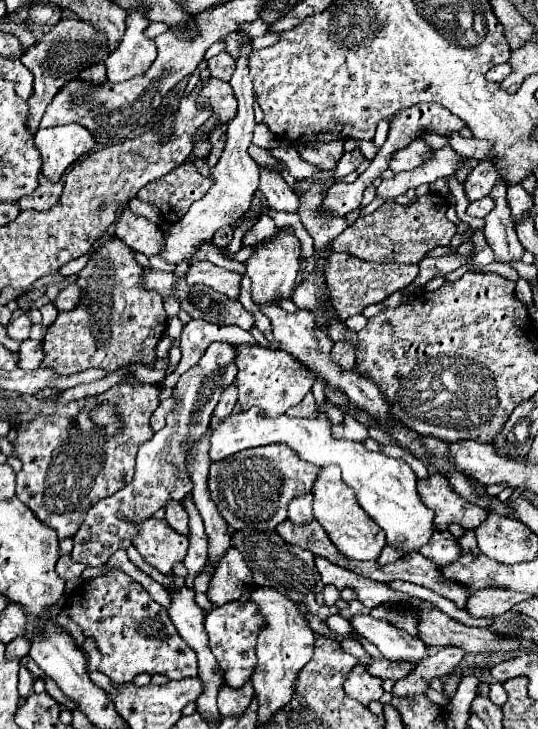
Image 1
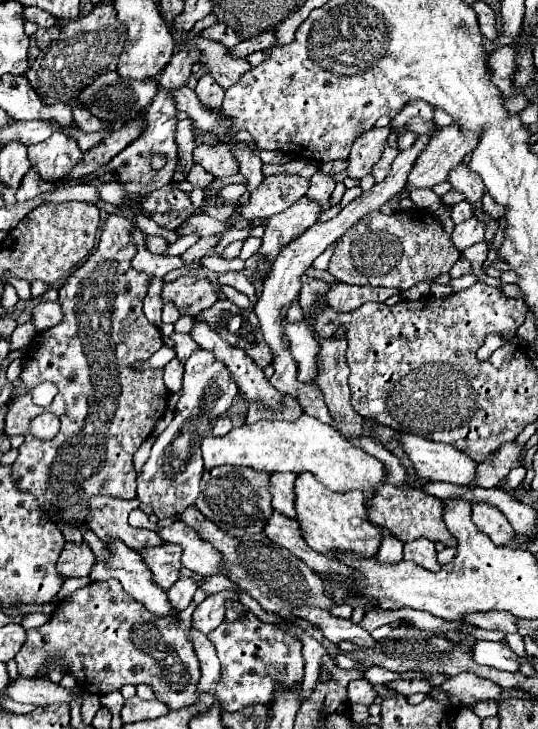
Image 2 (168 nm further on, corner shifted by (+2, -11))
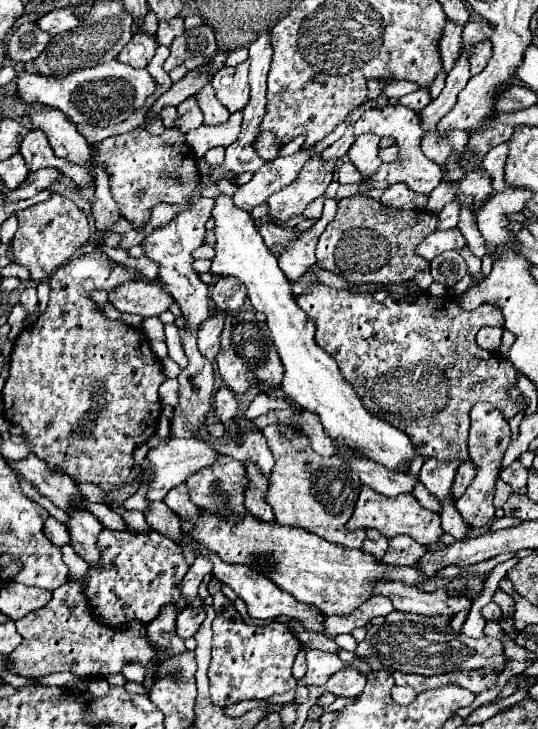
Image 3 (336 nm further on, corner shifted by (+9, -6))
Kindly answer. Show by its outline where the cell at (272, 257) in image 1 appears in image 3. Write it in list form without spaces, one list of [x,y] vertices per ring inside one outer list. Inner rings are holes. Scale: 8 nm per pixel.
[[[312,158],[304,164],[300,170],[300,178],[292,182],[292,186],[286,186],[284,190],[272,194],[268,198],[268,216],[274,224],[282,226],[288,220],[300,216],[306,206],[322,196],[332,182],[332,172],[336,168],[336,162],[326,164],[322,158]]]

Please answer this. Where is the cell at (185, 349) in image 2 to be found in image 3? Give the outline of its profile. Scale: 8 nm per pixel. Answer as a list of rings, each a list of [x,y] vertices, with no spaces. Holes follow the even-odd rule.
[[[144,318],[142,328],[144,328],[144,332],[148,334],[150,340],[166,340],[164,326],[162,326],[162,322],[158,318]]]

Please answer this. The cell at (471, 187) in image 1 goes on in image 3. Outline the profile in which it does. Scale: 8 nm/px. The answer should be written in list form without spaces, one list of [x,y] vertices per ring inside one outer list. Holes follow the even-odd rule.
[[[456,200],[450,202],[450,204],[446,204],[442,208],[442,212],[438,214],[438,228],[440,230],[456,228],[456,224],[458,224],[458,212],[460,212],[460,204]]]

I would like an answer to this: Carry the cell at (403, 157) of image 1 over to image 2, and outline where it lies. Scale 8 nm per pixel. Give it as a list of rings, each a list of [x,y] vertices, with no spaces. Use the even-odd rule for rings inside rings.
[[[391,131],[389,137],[387,137],[387,147],[385,147],[381,159],[373,165],[373,171],[371,171],[373,177],[375,177],[375,181],[381,181],[381,179],[387,177],[389,167],[391,167],[391,163],[393,163],[393,159],[395,159],[397,153],[399,153],[399,149],[397,149],[397,133]]]

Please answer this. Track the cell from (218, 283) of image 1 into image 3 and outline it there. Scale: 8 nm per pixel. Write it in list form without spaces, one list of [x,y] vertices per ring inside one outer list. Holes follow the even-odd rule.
[[[158,280],[126,282],[126,284],[118,286],[118,290],[110,292],[108,298],[110,298],[112,306],[116,306],[120,312],[140,314],[144,318],[162,314],[174,302],[172,294],[166,292],[164,284]]]

